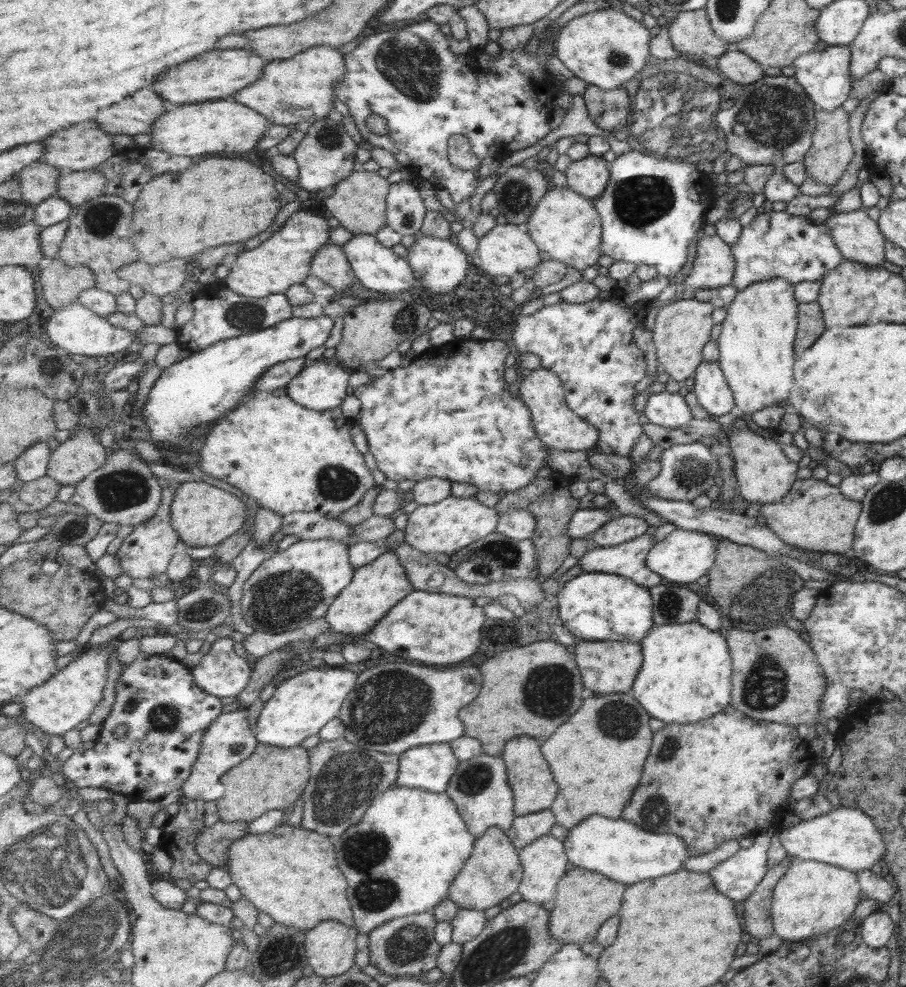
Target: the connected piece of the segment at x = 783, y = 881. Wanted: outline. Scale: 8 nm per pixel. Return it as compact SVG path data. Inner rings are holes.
M797 860L773 888L770 912L774 933L784 941L797 941L839 927L857 910L862 895L857 873L825 862Z

